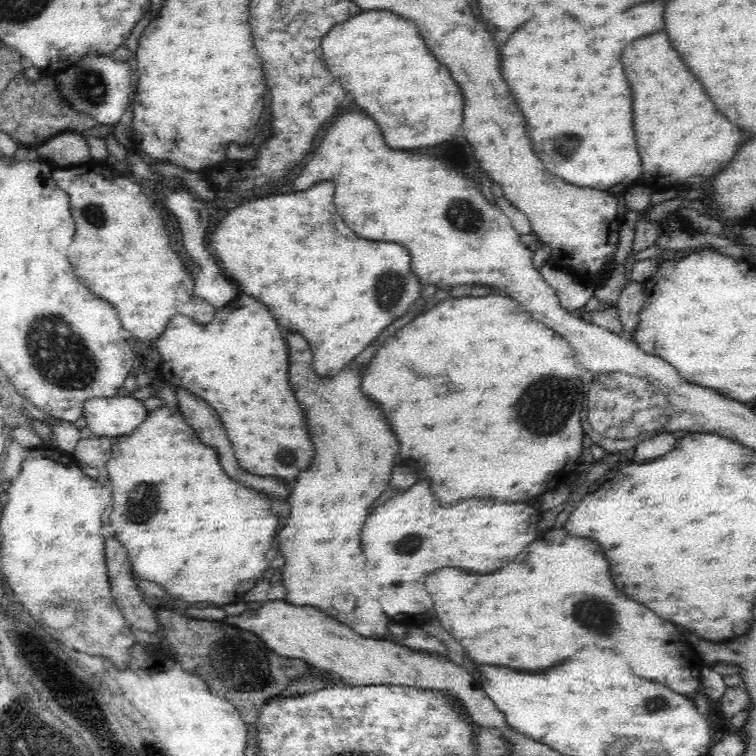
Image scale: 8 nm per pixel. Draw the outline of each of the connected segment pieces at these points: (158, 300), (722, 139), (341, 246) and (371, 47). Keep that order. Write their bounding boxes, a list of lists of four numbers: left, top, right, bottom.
[[52,161,217,343],[622,30,742,188],[210,182,420,376],[322,12,462,150]]

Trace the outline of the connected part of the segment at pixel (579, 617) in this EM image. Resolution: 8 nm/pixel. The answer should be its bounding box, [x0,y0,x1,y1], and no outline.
[426,528,702,697]

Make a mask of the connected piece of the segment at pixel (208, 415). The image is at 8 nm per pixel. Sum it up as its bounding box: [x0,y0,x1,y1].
[174,386,286,496]

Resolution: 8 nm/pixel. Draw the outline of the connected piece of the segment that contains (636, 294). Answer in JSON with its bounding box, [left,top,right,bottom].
[615,280,645,338]

